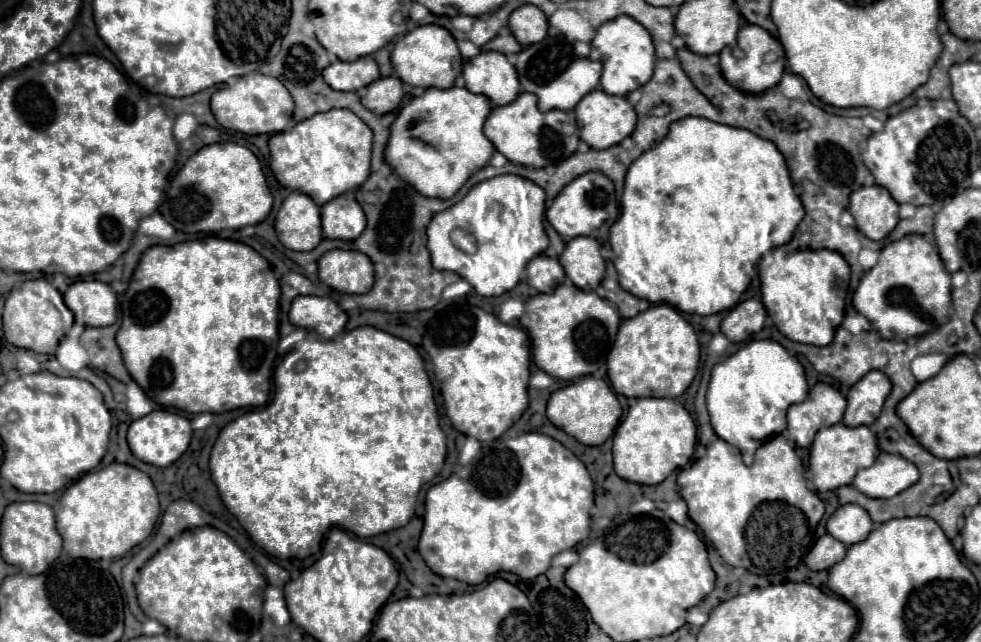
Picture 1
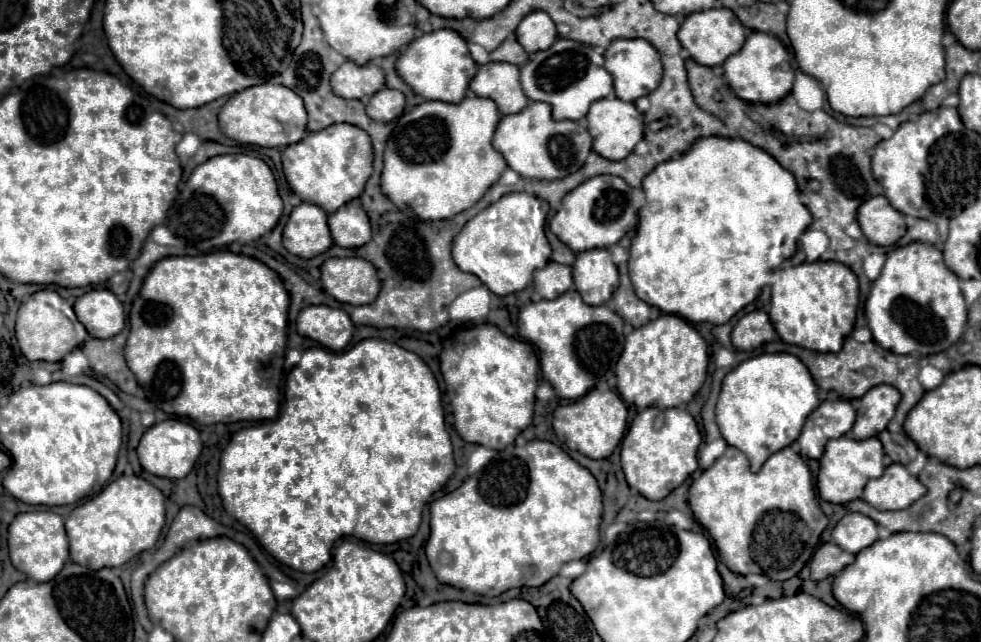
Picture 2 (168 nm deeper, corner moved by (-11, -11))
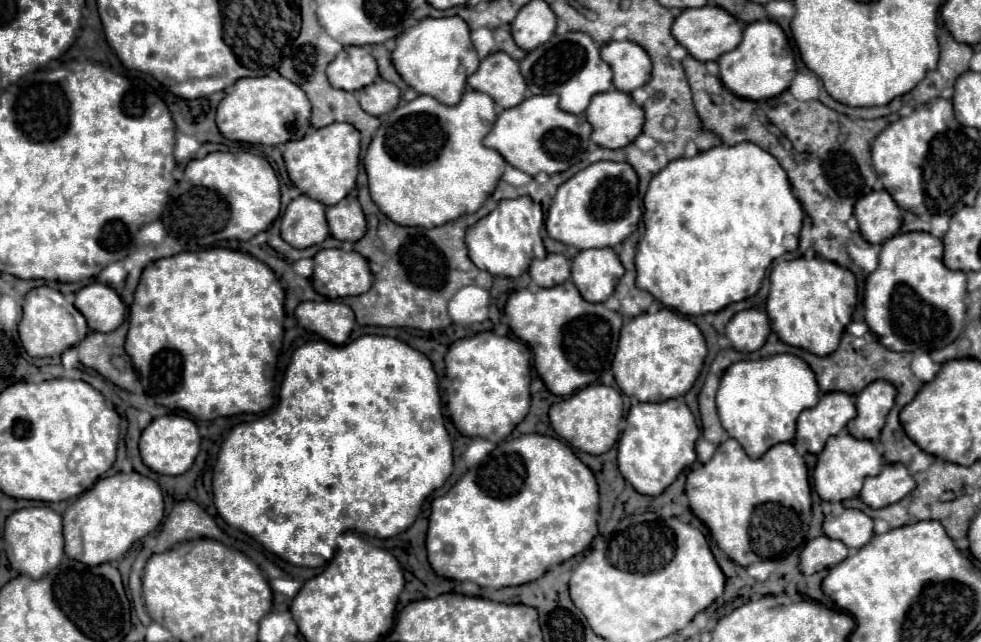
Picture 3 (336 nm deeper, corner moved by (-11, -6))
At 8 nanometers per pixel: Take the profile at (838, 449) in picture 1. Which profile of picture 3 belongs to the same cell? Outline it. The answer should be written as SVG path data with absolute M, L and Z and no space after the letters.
M841 431L839 435L833 435L827 439L825 449L817 457L817 465L813 471L813 485L817 495L823 501L843 501L849 497L857 497L865 477L877 475L883 467L883 459L875 449L873 441L867 439L855 439L847 431Z

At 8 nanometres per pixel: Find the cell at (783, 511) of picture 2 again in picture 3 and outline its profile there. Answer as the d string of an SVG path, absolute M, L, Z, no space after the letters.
M727 439L727 441L723 441L723 443L717 447L717 451L715 451L715 455L711 457L709 463L699 465L697 469L693 469L693 471L687 475L687 489L685 489L685 493L687 493L687 497L689 497L689 507L691 507L691 511L709 527L711 537L717 541L719 549L721 549L723 553L727 553L727 557L729 557L731 561L739 563L741 567L747 567L747 565L751 565L751 563L765 561L765 559L787 559L795 549L803 547L805 537L807 537L807 533L809 533L809 523L811 523L811 485L809 485L809 473L807 473L807 465L805 465L803 457L795 451L795 447L793 447L791 443L779 443L779 445L771 447L761 459L753 461L753 459L747 457L747 453L743 451L743 447L741 447L735 439Z

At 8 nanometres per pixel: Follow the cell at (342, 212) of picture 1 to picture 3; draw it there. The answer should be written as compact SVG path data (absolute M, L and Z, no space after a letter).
M353 191L335 207L327 207L327 223L331 235L339 241L359 241L367 231L367 221L363 209L357 201L357 193Z

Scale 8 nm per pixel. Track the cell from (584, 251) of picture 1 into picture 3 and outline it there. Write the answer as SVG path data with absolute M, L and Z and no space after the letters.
M611 247L579 251L571 267L571 279L589 303L603 303L623 273L625 269Z

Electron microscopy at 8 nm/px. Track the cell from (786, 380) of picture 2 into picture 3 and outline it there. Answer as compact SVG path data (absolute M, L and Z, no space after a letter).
M771 355L757 361L733 363L717 391L717 411L723 429L737 439L751 459L761 459L773 445L793 441L795 423L803 409L815 407L819 385L811 367L797 355Z

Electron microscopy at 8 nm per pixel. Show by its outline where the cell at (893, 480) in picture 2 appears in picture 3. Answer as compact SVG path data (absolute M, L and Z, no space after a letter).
M887 463L883 471L875 477L867 477L861 489L861 499L873 507L881 509L901 501L915 489L915 479L903 463Z

